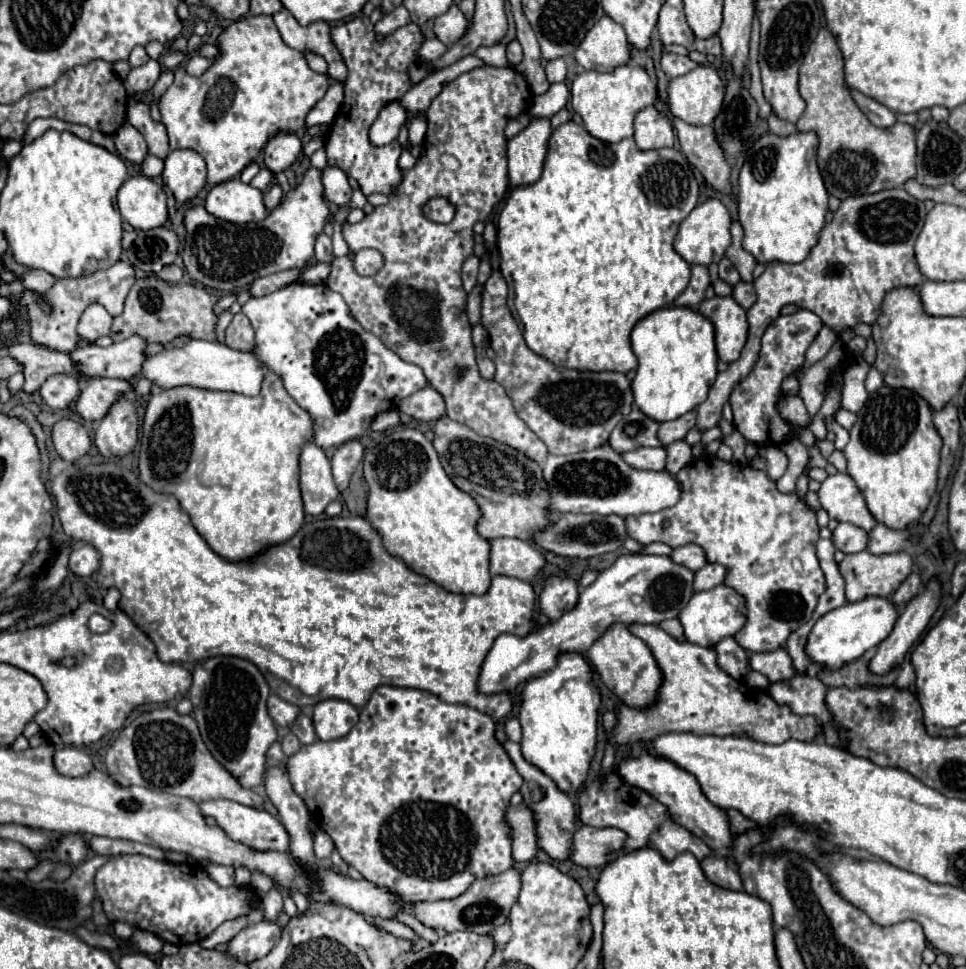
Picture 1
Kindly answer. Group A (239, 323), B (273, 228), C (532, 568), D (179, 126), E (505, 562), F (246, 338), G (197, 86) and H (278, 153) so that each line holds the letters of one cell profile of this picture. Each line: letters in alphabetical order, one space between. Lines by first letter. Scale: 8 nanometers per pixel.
A F
B
C E
D G
H

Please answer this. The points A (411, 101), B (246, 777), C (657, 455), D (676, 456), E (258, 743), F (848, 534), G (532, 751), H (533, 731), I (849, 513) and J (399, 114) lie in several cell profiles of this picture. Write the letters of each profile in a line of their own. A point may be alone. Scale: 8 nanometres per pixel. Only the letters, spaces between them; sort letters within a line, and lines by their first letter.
A
B E
C
D
F
G H
I
J

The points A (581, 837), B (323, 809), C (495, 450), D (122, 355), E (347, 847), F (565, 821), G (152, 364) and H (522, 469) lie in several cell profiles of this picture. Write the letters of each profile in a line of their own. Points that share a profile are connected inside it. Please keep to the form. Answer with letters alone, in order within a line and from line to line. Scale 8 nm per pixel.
A
B E
C H
D
F
G

